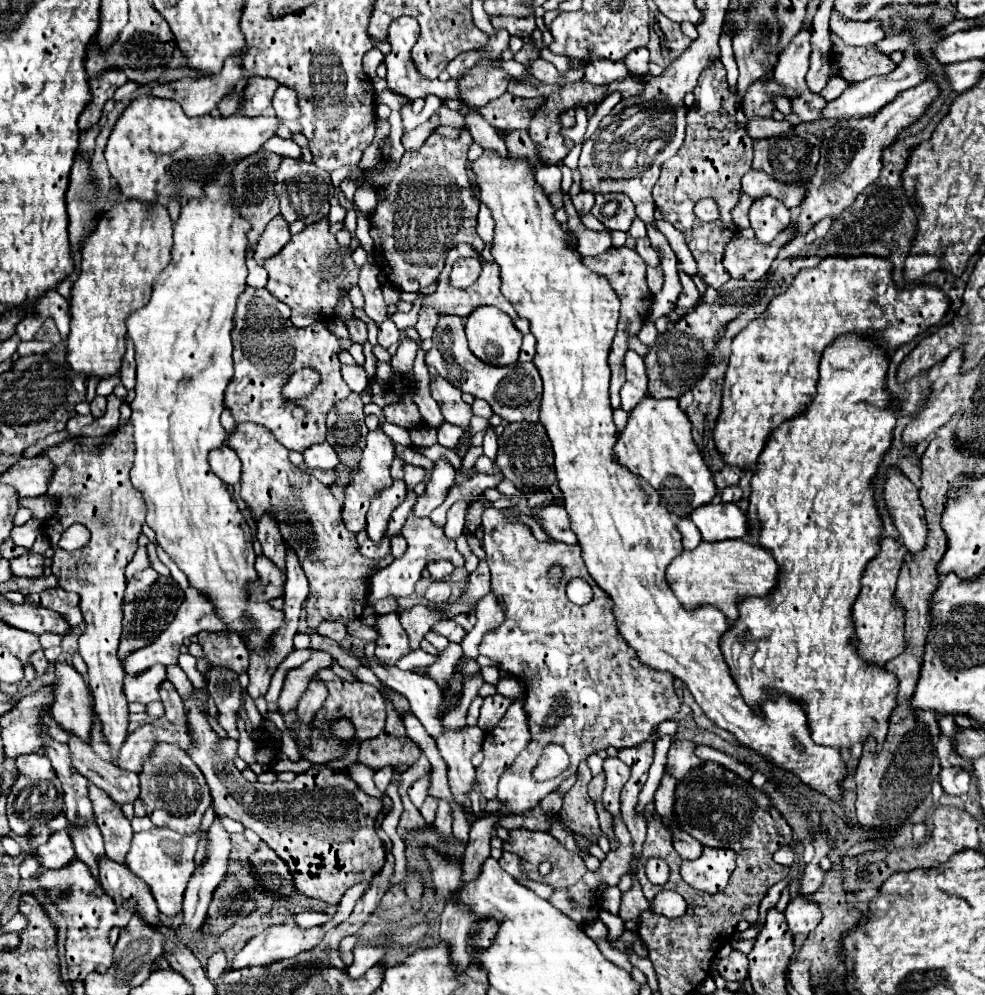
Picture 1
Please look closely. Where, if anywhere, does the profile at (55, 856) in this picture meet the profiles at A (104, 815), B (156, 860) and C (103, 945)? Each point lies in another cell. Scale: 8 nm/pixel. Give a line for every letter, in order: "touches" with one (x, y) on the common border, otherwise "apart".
A: apart
B: apart
C: touches (60, 867)

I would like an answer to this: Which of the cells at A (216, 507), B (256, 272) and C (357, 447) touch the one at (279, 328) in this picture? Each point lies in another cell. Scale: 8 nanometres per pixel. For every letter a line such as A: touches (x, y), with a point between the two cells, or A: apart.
A: touches (229, 380)
B: touches (256, 287)
C: touches (329, 410)

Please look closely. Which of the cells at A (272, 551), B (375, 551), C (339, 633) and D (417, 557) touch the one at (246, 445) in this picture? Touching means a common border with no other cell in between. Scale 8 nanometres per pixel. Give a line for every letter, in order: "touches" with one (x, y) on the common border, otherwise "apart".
A: touches (277, 527)
B: touches (365, 555)
C: touches (330, 620)
D: touches (368, 590)

